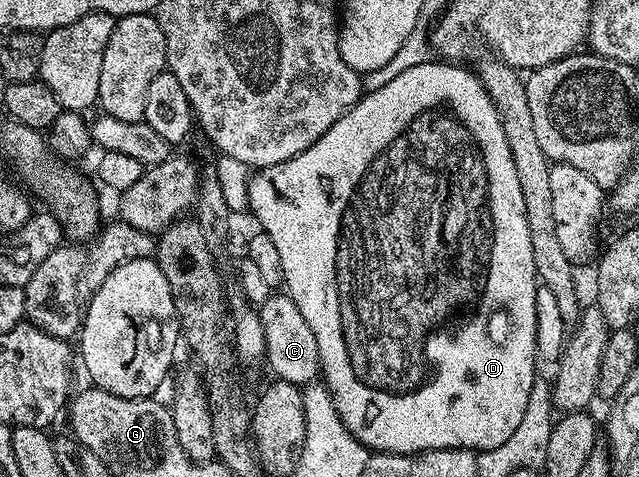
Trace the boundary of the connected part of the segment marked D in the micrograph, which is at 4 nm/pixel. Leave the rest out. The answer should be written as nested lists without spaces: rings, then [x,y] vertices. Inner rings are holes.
[[[428,60],[425,63],[417,64],[416,67],[409,68],[393,80],[377,88],[376,91],[366,92],[360,97],[359,103],[337,124],[329,128],[313,143],[308,150],[302,150],[297,156],[293,156],[284,162],[278,162],[276,166],[265,166],[254,171],[255,174],[247,182],[247,202],[251,205],[251,210],[255,213],[255,218],[259,221],[258,229],[273,240],[273,245],[277,247],[277,252],[281,255],[281,268],[283,269],[283,280],[286,293],[301,308],[301,316],[309,323],[309,328],[313,328],[313,336],[317,336],[317,352],[319,353],[319,368],[321,371],[322,385],[327,387],[331,394],[331,400],[345,428],[367,447],[371,452],[382,452],[384,454],[423,454],[426,450],[440,450],[441,448],[463,447],[464,450],[480,452],[497,448],[498,445],[505,443],[509,436],[513,435],[517,426],[521,424],[521,416],[525,413],[526,404],[529,401],[529,392],[533,386],[533,380],[537,375],[535,369],[535,333],[539,330],[539,318],[535,315],[535,286],[537,287],[537,277],[533,264],[533,249],[530,244],[529,225],[526,220],[525,199],[521,196],[521,183],[517,181],[517,168],[513,168],[513,152],[509,152],[509,140],[505,140],[505,128],[501,128],[501,120],[497,116],[497,108],[493,100],[485,92],[485,88],[480,84],[478,77],[467,70],[462,70],[462,65],[448,64],[443,60]]]

